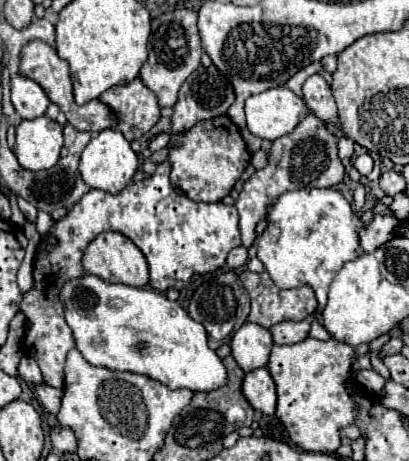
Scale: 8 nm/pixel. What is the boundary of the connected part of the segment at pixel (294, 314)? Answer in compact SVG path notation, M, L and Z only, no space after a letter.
M244 270L240 274L240 280L244 284L244 288L248 290L250 294L250 300L252 300L252 310L250 310L250 316L248 316L248 322L254 322L254 324L260 324L264 328L270 328L274 326L276 322L286 322L286 320L304 320L308 314L312 314L316 310L316 296L314 296L314 290L310 286L298 286L298 288L290 288L290 290L282 290L278 288L272 278L268 276L268 272L250 272L250 270Z

